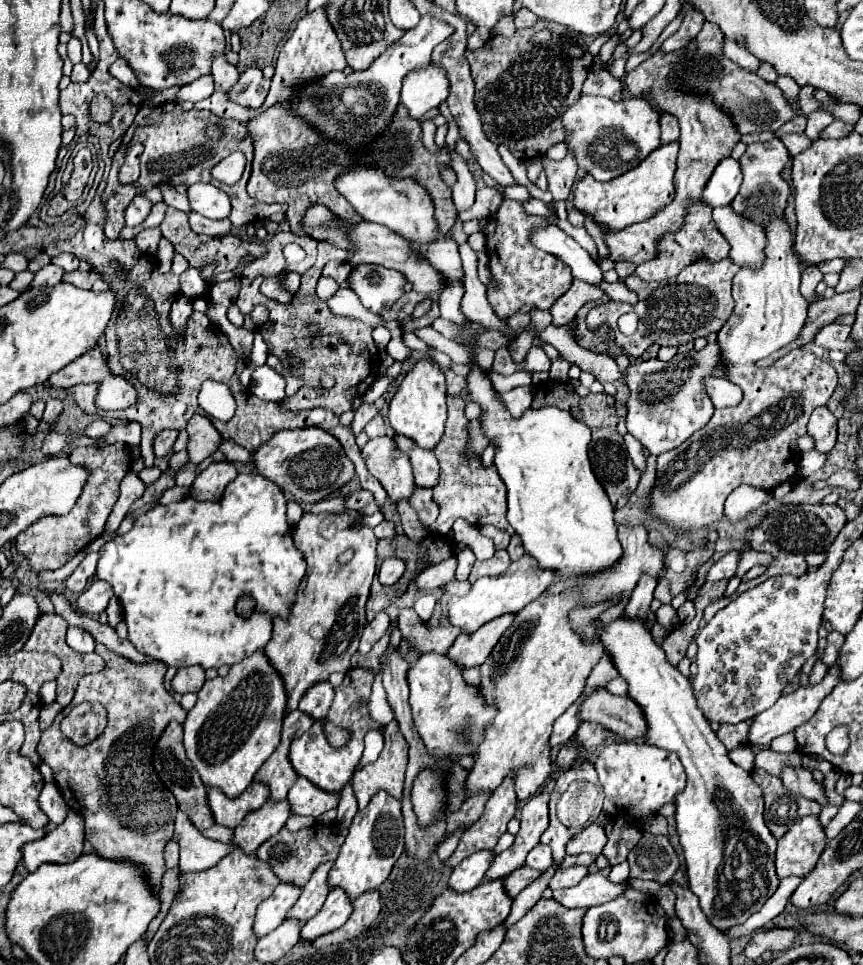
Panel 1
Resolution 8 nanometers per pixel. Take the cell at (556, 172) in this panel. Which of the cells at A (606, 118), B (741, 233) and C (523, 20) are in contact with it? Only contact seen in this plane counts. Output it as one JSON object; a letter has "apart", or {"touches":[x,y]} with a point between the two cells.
{"A":{"touches":[575,161]},"B":"apart","C":"apart"}

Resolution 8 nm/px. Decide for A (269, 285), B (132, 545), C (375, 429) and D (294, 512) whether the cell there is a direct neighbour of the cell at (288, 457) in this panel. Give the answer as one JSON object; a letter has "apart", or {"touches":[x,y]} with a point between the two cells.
{"A":"apart","B":{"touches":[275,484]},"C":"apart","D":{"touches":[297,501]}}

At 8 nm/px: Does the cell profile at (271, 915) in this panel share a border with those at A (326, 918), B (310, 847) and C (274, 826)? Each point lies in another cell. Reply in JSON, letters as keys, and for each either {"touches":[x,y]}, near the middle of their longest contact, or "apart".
{"A":"apart","B":{"touches":[291,882]},"C":"apart"}

